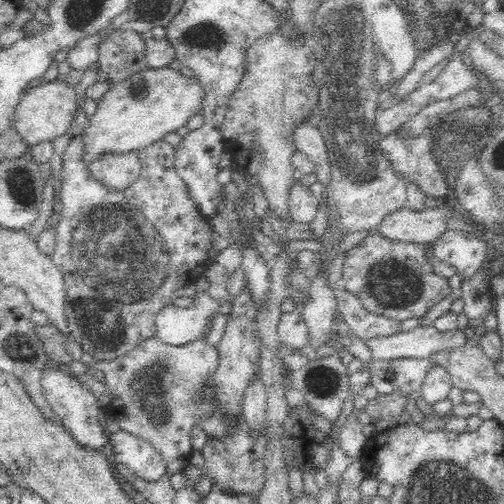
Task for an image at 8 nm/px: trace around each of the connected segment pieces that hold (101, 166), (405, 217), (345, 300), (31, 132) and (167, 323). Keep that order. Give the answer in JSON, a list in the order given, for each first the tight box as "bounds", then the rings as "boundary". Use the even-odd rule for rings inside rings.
[{"bounds":[90,150,140,188],"boundary":[[[102,150],[90,164],[92,176],[96,176],[100,182],[112,186],[112,188],[124,188],[132,184],[140,172],[140,150],[128,150],[128,152],[108,152]]]},{"bounds":[378,206,452,246],"boundary":[[[446,206],[428,208],[426,212],[412,212],[410,208],[404,208],[396,214],[386,216],[378,226],[378,236],[390,240],[390,242],[404,242],[404,244],[418,244],[418,246],[430,246],[436,238],[448,230],[446,218],[452,212]]]},{"bounds":[336,286,402,338],"boundary":[[[344,286],[336,290],[336,300],[338,300],[338,312],[342,320],[348,324],[348,328],[358,336],[358,338],[370,338],[370,336],[394,336],[402,332],[402,322],[372,314],[368,312],[358,296],[352,292],[346,292]]]},{"bounds":[16,82,78,148],"boundary":[[[48,82],[34,90],[28,90],[18,108],[16,108],[16,134],[20,140],[24,140],[30,148],[40,142],[54,142],[58,136],[66,136],[66,130],[70,128],[70,122],[78,114],[76,108],[76,92],[66,82]]]},{"bounds":[156,280,220,346],"boundary":[[[208,280],[192,286],[194,308],[166,306],[156,316],[156,336],[170,346],[184,346],[208,332],[208,316],[220,310],[220,302],[210,296]]]}]

